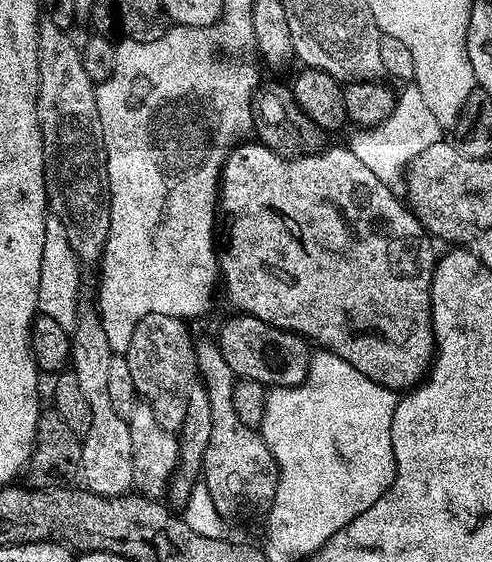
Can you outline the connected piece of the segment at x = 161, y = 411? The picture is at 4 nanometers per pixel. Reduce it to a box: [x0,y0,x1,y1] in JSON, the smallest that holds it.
[126,313,198,431]

